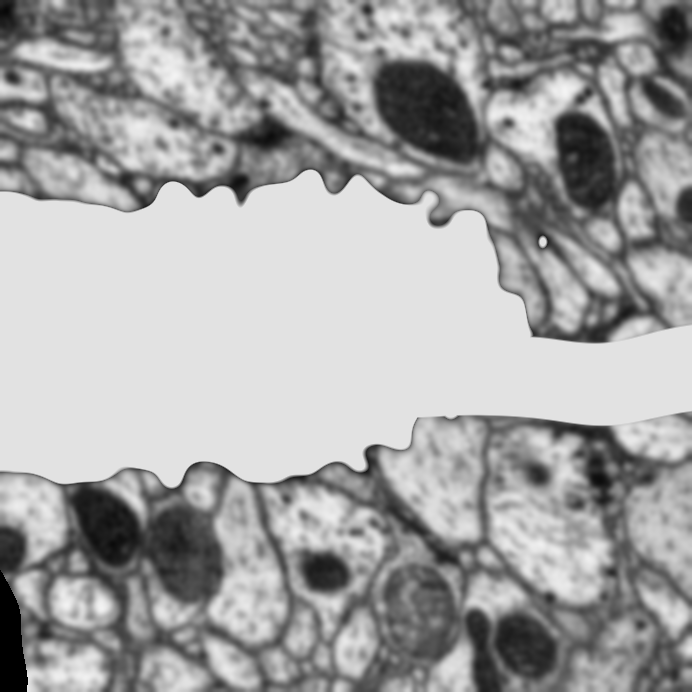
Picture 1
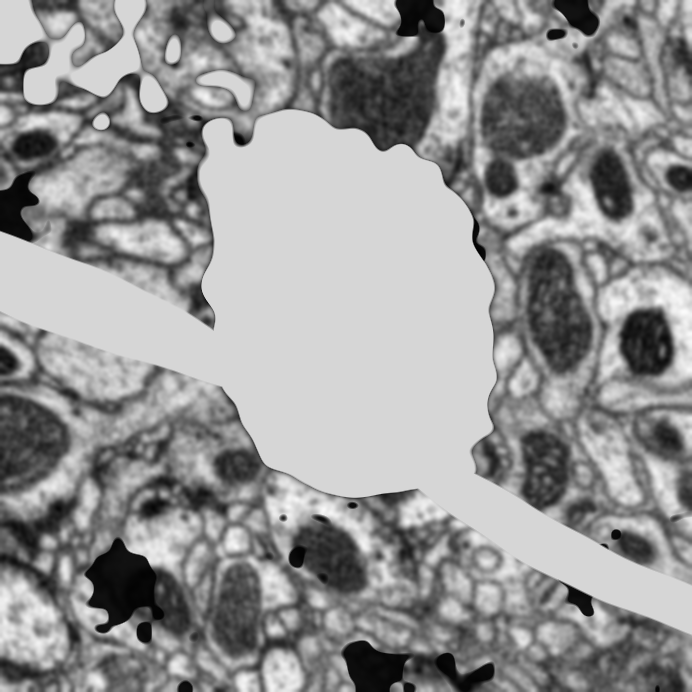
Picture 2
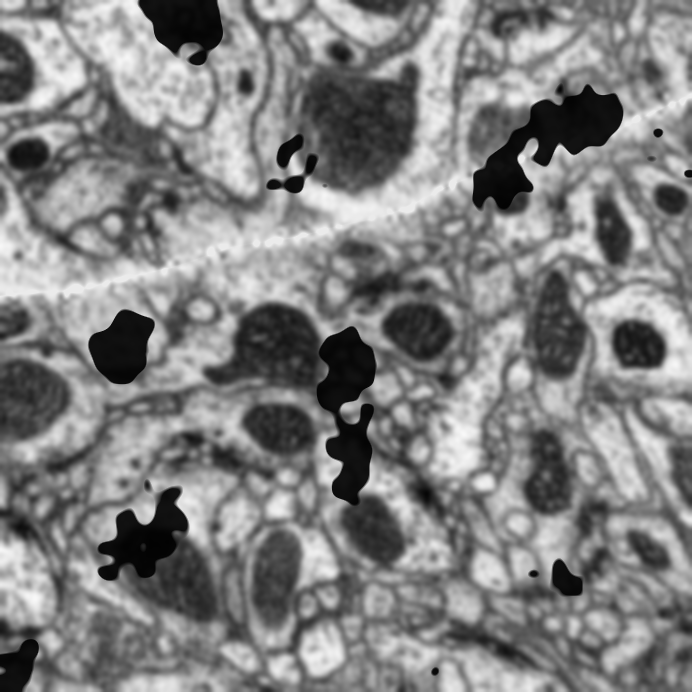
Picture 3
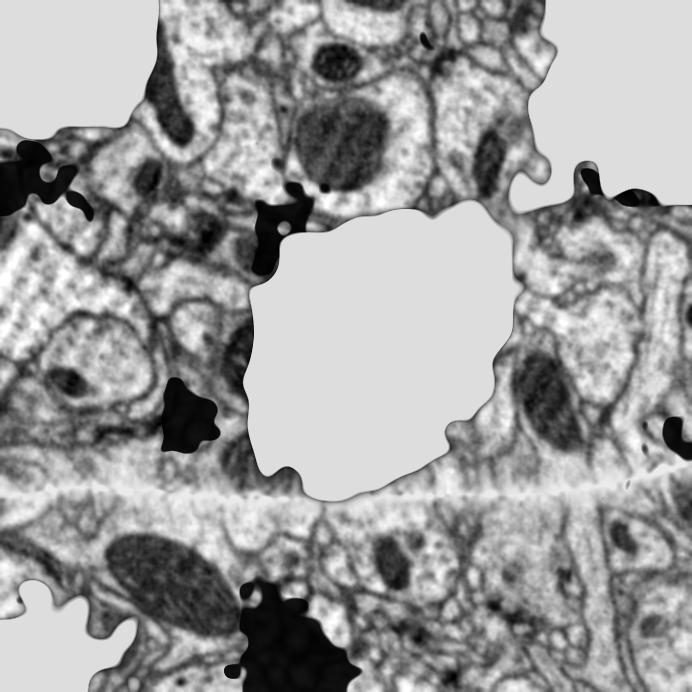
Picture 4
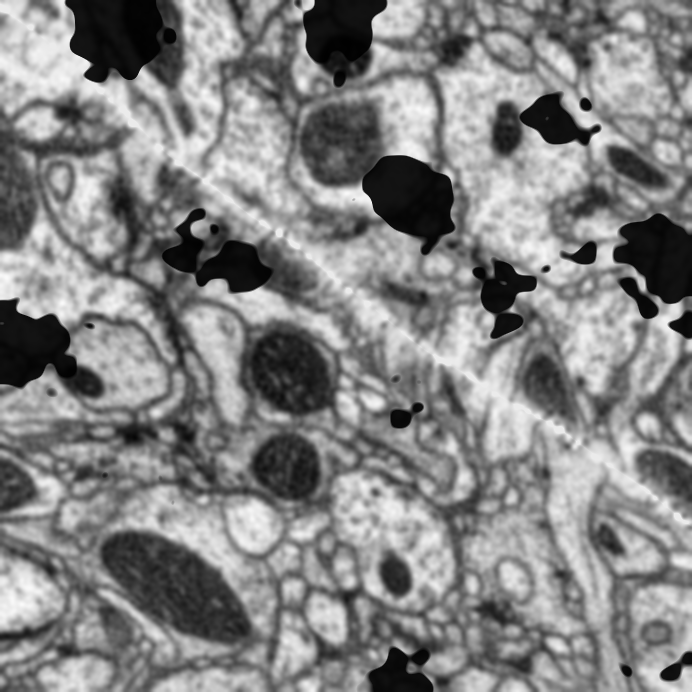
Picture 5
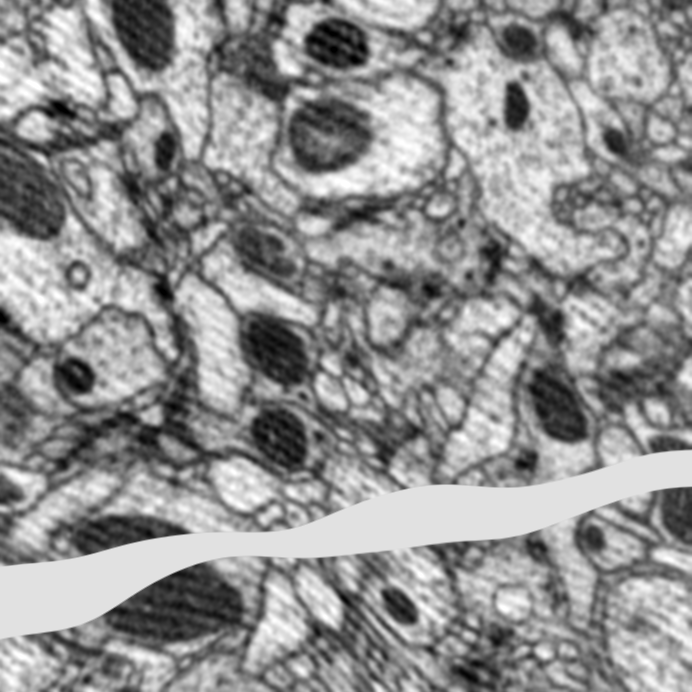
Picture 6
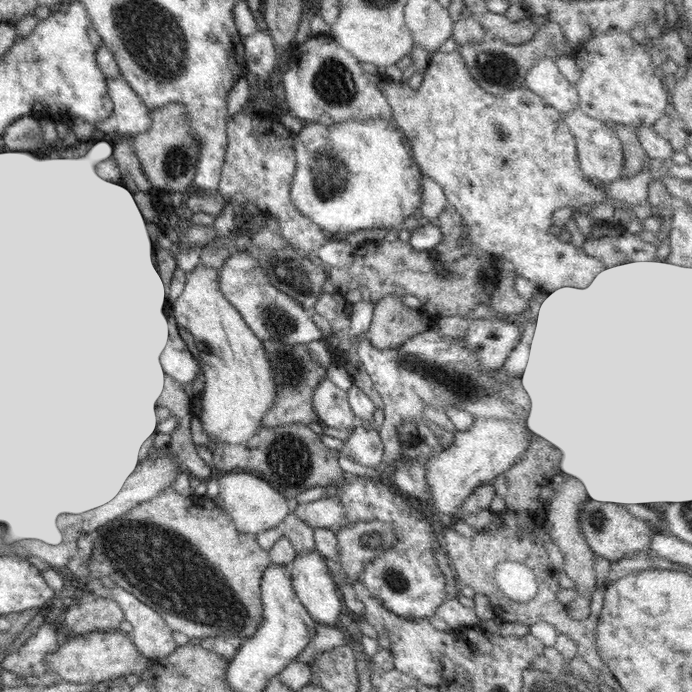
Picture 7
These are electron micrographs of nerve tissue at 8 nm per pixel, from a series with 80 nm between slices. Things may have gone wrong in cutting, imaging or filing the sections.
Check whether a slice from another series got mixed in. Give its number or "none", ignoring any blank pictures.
1

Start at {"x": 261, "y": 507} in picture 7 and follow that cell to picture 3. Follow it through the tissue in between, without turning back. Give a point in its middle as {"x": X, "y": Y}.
{"x": 239, "y": 519}

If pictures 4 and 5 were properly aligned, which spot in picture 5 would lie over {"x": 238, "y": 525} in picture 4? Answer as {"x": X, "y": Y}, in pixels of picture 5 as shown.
{"x": 236, "y": 532}

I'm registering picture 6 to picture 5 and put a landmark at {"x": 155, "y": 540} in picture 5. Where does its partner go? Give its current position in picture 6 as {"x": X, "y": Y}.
{"x": 132, "y": 522}

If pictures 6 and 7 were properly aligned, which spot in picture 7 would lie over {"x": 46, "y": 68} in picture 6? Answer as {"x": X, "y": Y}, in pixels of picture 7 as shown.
{"x": 42, "y": 74}

